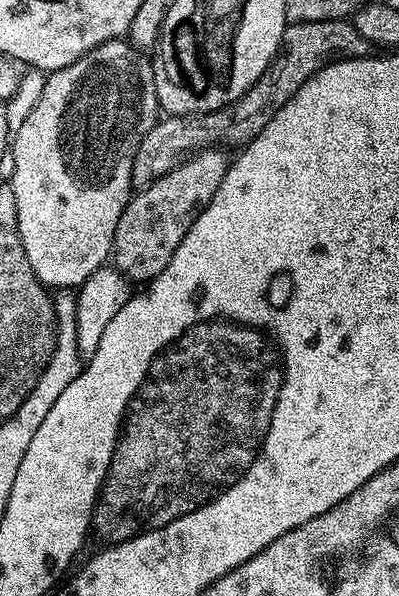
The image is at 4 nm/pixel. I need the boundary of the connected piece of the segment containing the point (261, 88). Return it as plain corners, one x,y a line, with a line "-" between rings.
348,20
344,21
295,21
285,26
281,47
265,74
245,92
231,108
217,109
213,113
200,113
198,117
166,116
158,120
151,131
139,143
139,151
133,164
134,186
144,187
155,183
163,175
175,171
194,153
202,153
214,147
244,147
261,134
263,127
275,119
277,112
323,67
337,61
350,61
356,57
368,57
371,46

